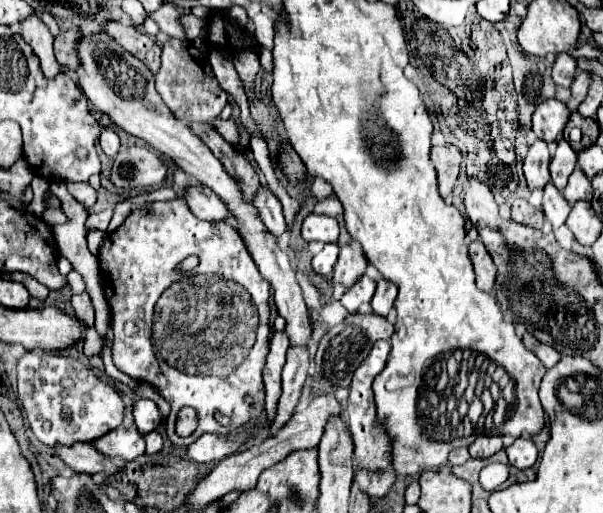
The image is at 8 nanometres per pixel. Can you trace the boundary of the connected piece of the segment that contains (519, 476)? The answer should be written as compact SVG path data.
M508 464L508 468L510 468L510 476L508 476L508 480L504 482L504 486L516 484L516 482L530 482L530 480L536 478L536 474L534 474L532 468L530 468L530 470L516 470L516 468L512 468L510 464Z

